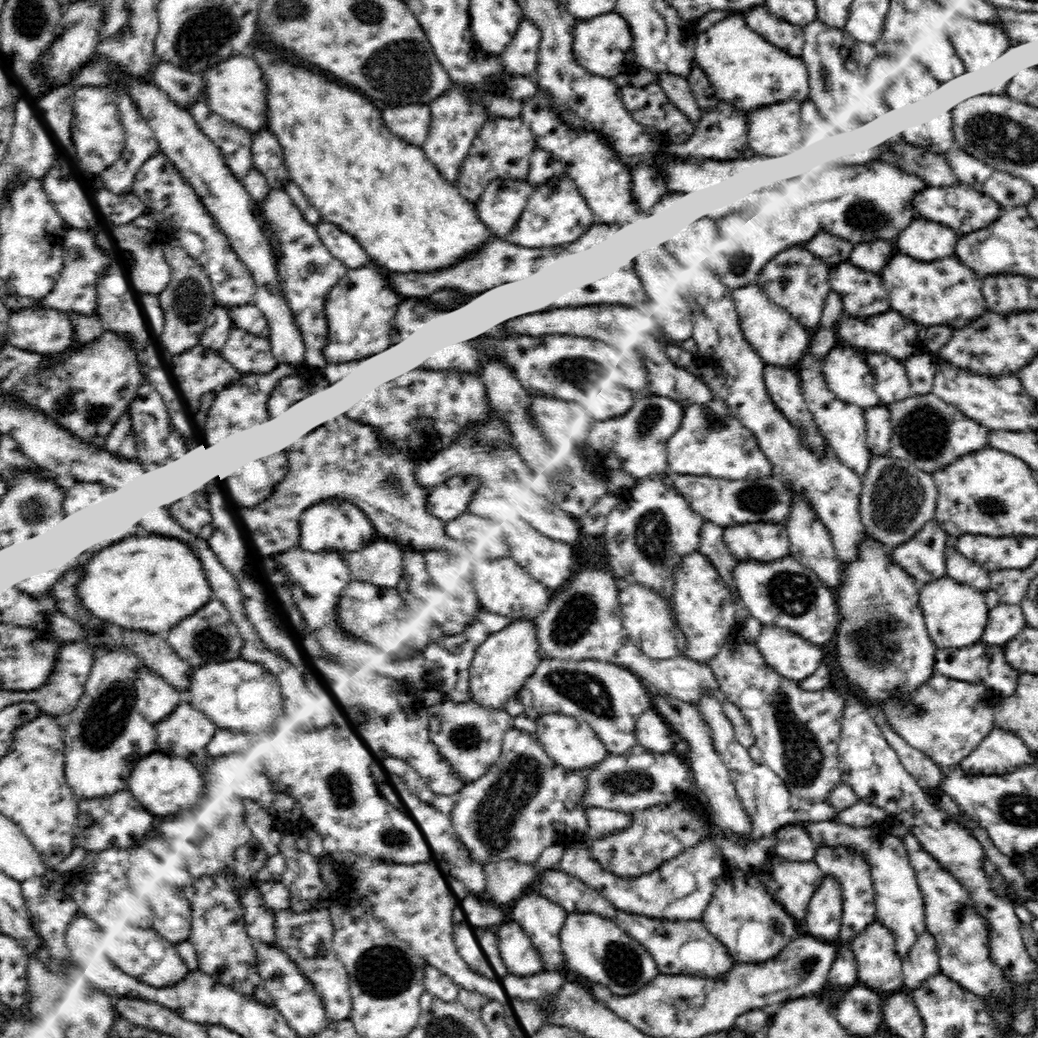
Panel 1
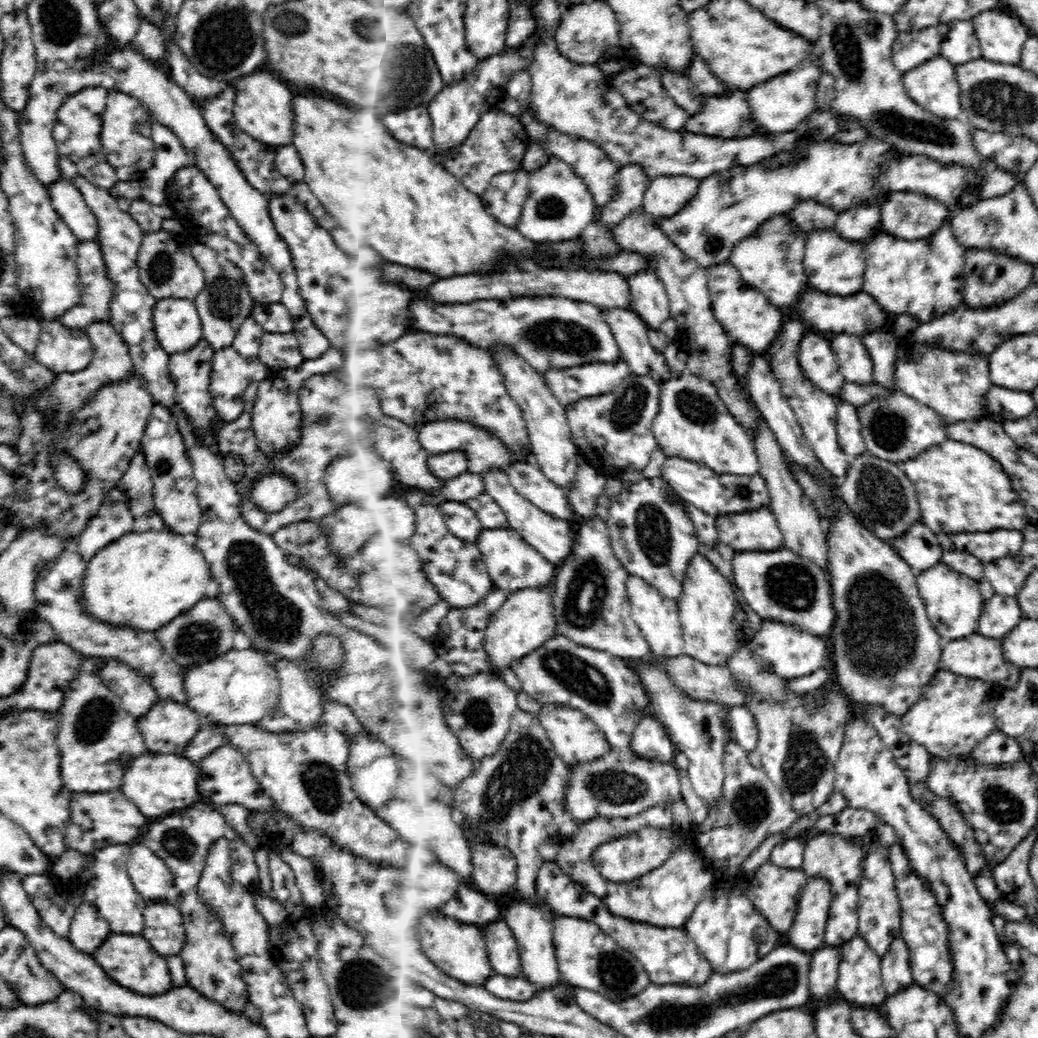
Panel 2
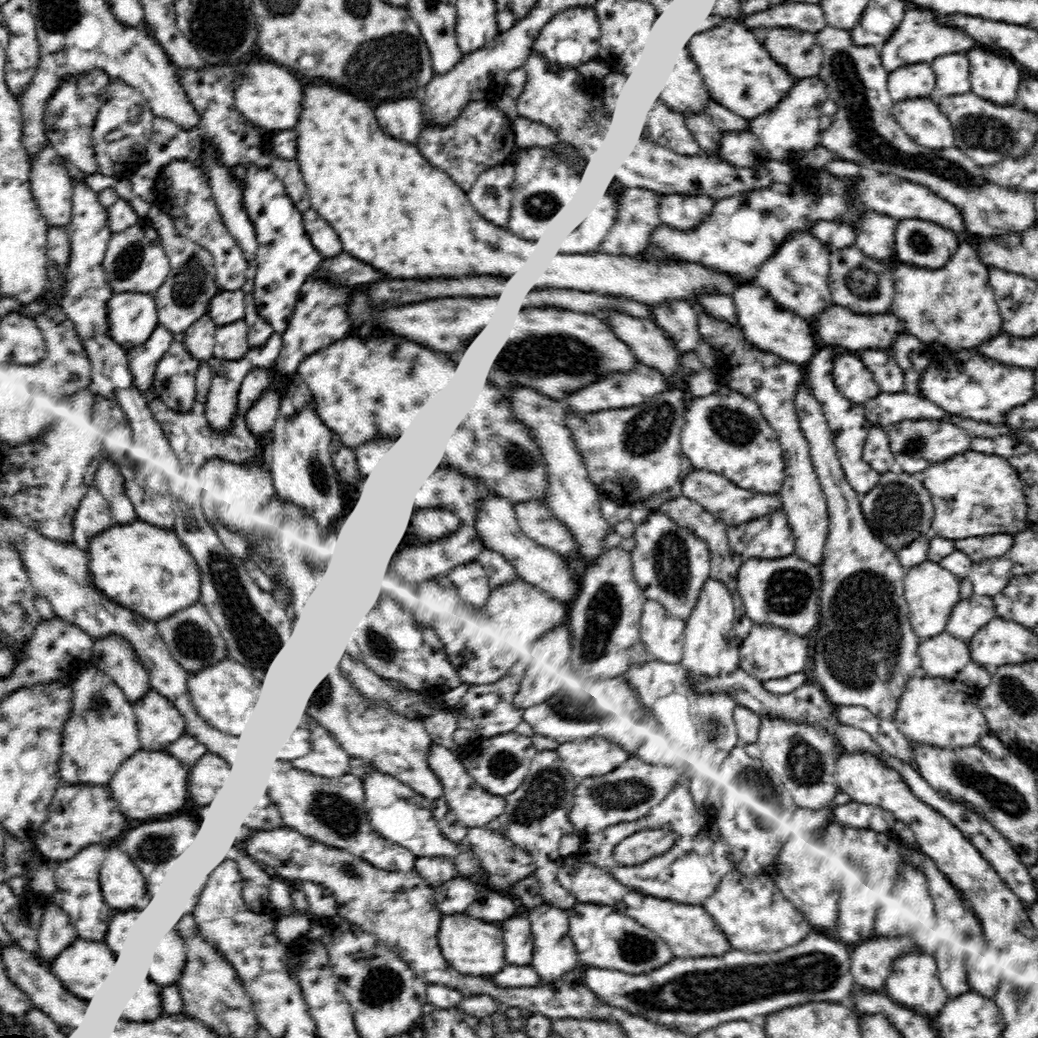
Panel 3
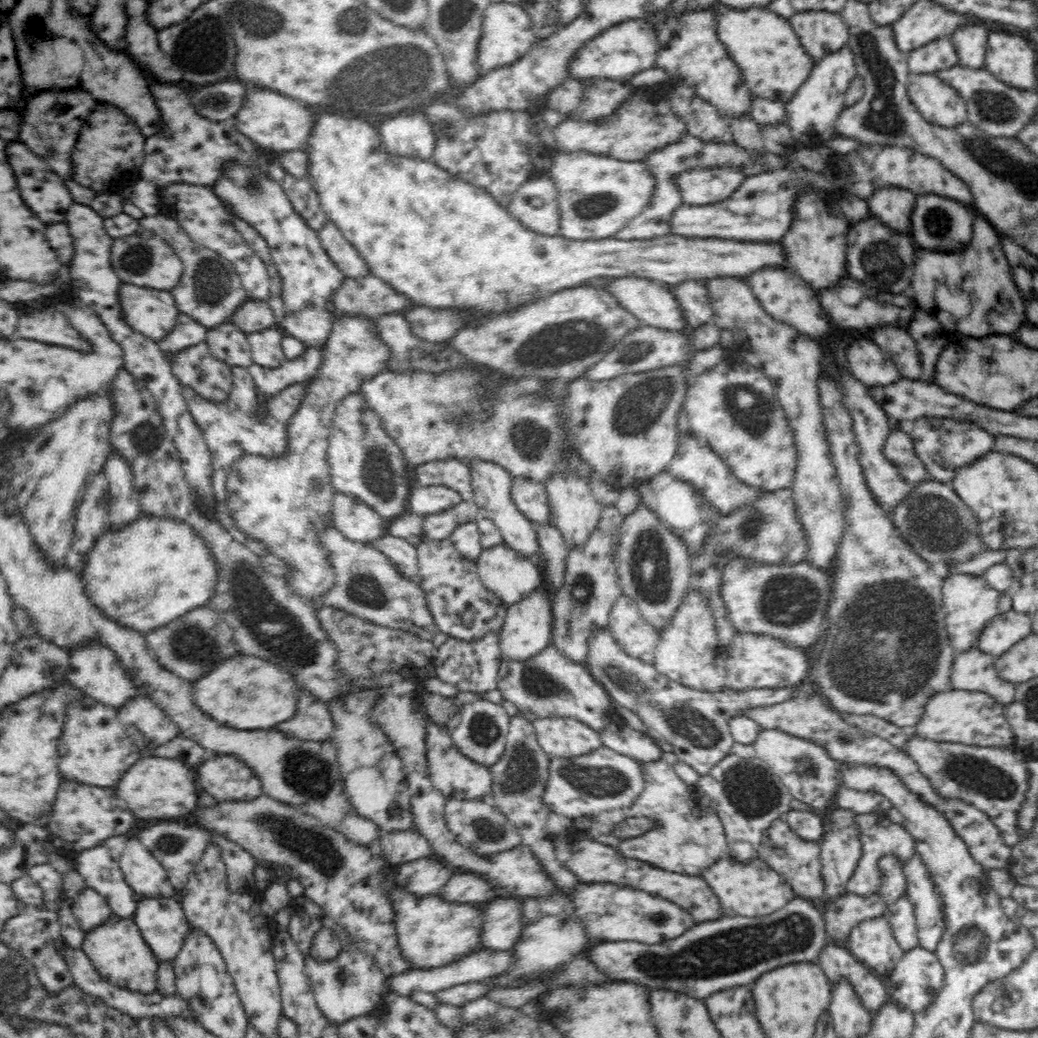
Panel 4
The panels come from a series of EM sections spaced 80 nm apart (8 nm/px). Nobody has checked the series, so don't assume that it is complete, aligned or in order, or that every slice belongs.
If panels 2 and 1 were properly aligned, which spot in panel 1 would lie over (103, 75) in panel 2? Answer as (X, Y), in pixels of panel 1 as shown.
(75, 72)

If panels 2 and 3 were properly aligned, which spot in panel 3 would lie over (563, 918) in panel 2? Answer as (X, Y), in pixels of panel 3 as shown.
(578, 905)

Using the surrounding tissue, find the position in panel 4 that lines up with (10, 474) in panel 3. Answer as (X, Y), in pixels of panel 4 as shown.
(20, 453)

